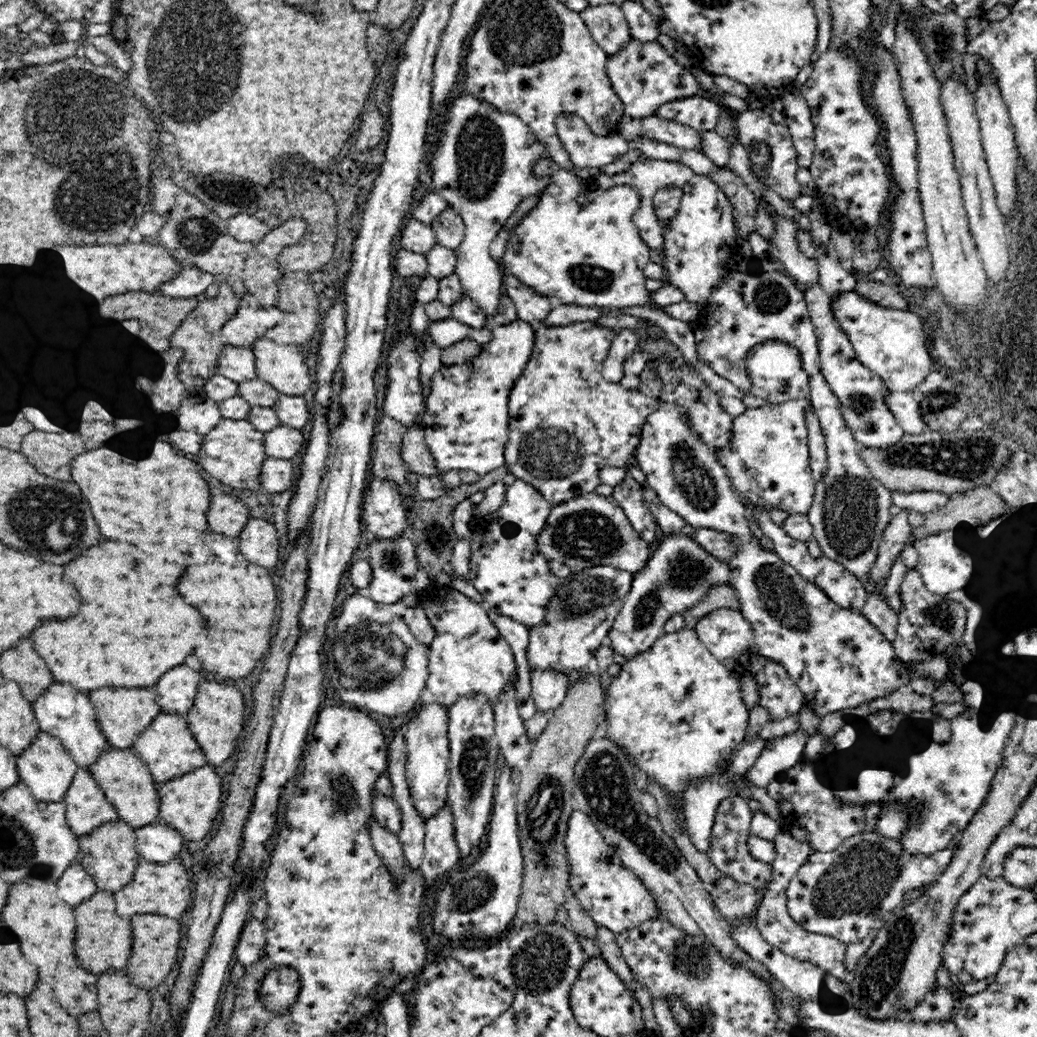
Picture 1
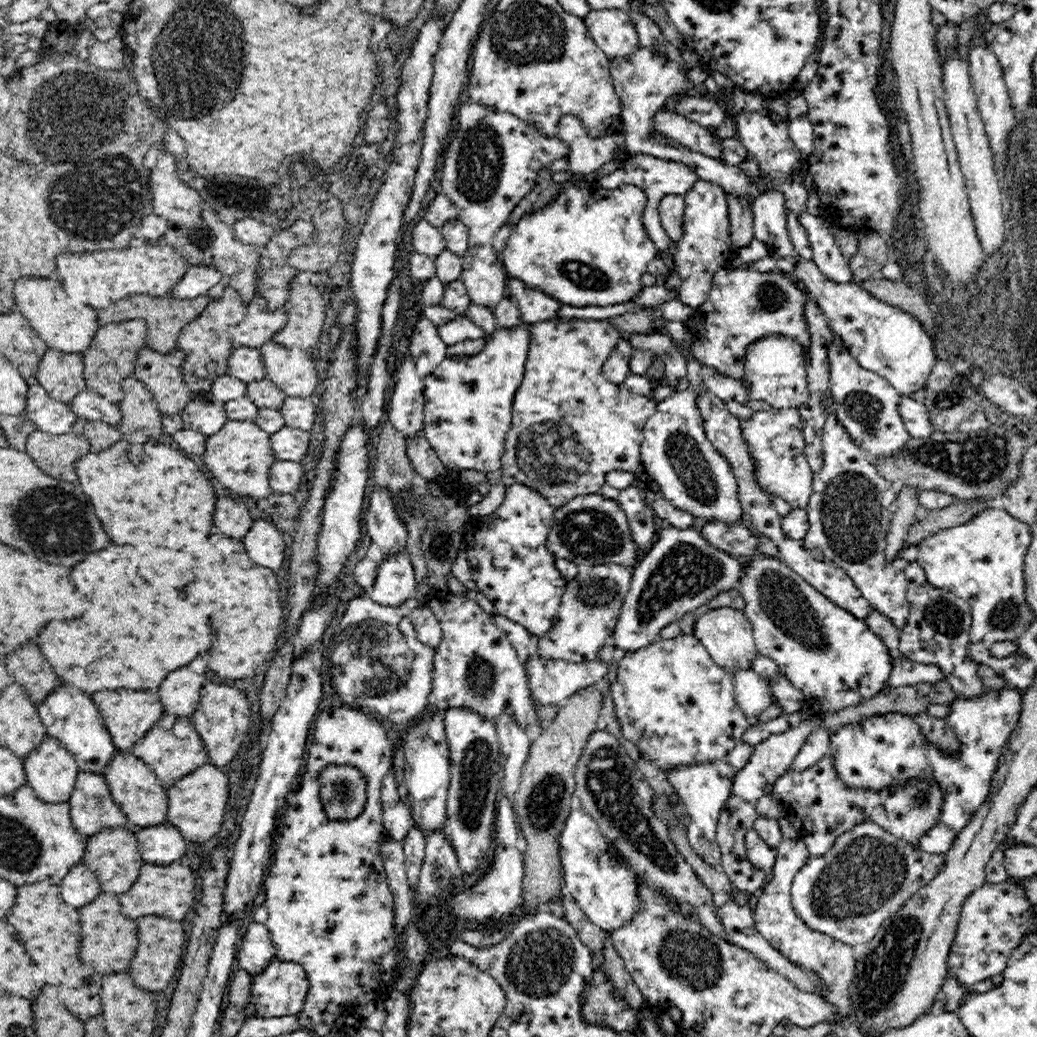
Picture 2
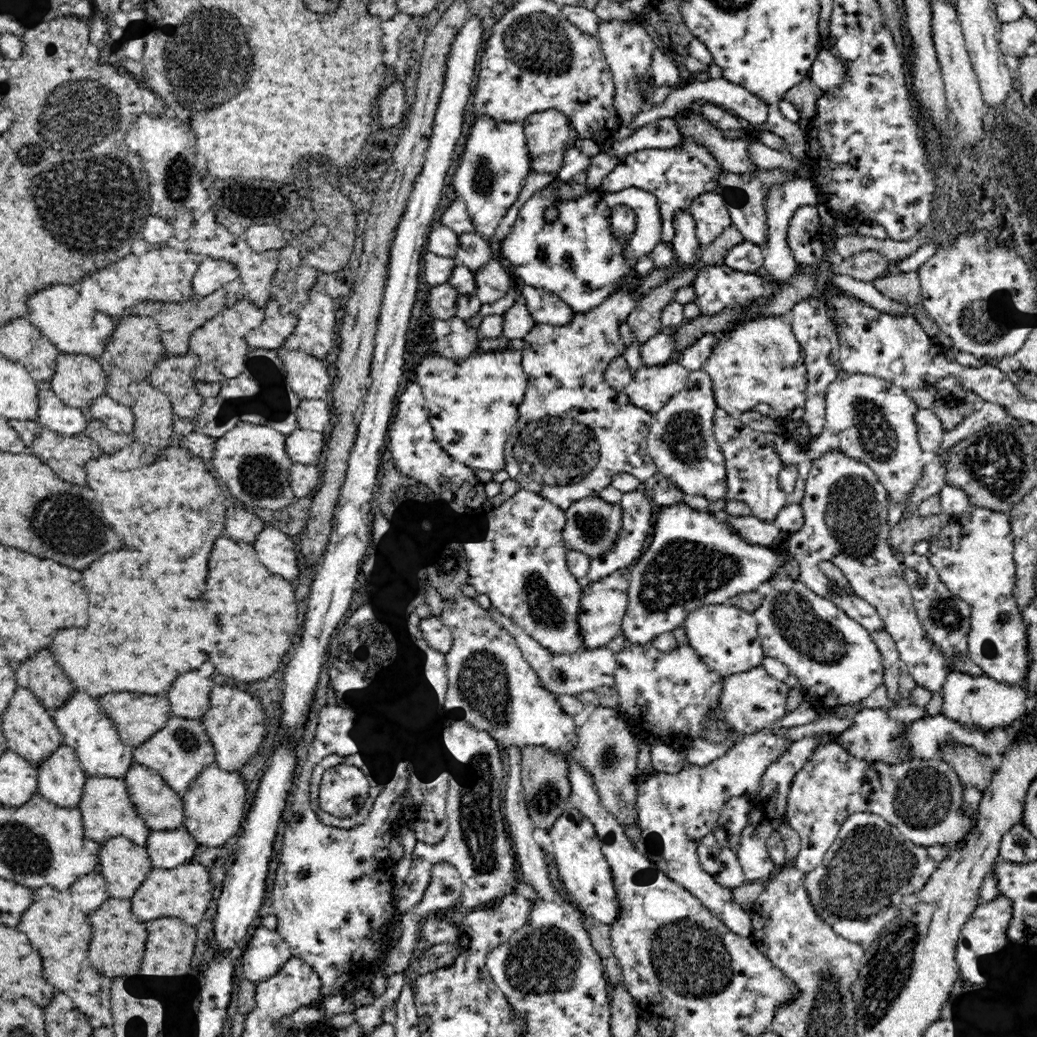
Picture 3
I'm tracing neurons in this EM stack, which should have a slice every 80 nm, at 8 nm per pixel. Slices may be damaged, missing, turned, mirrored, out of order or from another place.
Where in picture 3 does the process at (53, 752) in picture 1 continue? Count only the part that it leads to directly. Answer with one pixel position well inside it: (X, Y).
(61, 777)

